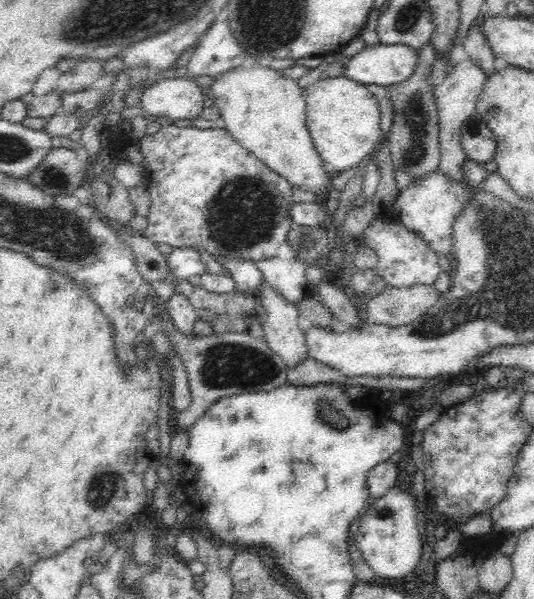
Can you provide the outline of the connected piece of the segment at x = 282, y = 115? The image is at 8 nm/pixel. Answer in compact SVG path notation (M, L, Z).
M253 64L249 68L242 66L229 69L213 76L210 92L207 97L213 100L213 107L220 112L219 120L224 123L224 129L249 153L261 159L269 170L277 172L289 181L291 186L298 185L316 195L323 195L331 189L331 174L317 155L311 135L306 125L306 104L302 89L297 86L297 80L285 75L282 71L273 70L269 66Z

